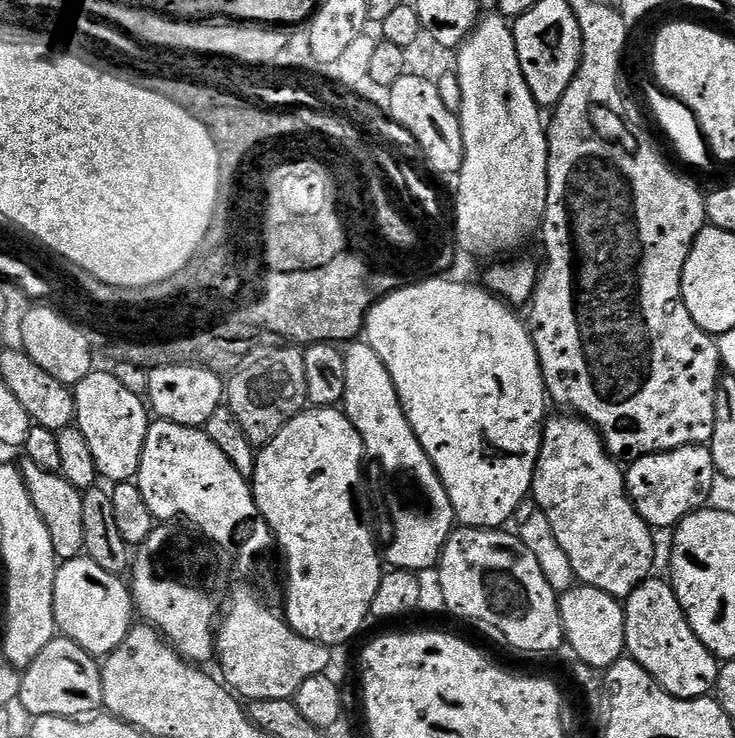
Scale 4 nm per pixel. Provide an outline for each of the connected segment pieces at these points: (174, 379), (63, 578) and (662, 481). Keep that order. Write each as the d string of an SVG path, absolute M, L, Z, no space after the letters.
M164 364L153 367L148 373L150 386L146 403L151 415L158 420L169 420L187 428L203 429L204 423L226 400L226 384L217 372L206 370L197 364Z
M81 554L75 560L63 561L56 569L54 582L54 618L59 635L78 642L91 656L111 654L134 627L134 601L129 585Z
M691 444L631 461L626 468L626 487L633 506L649 528L672 530L690 513L707 505L716 474L711 447Z

